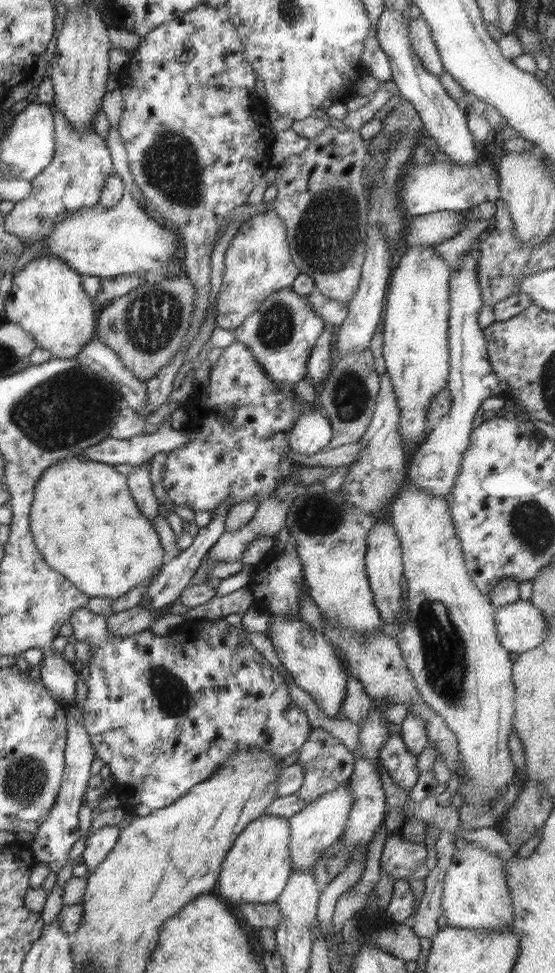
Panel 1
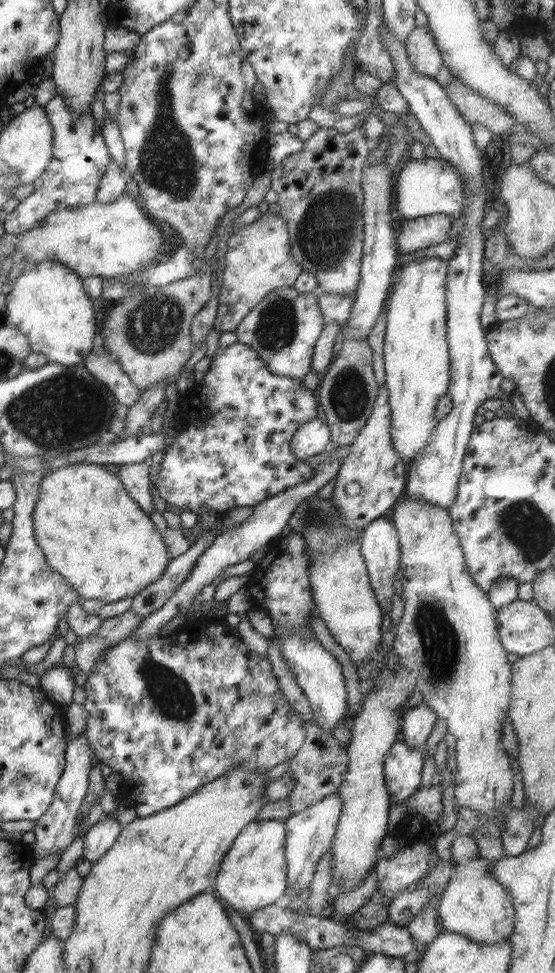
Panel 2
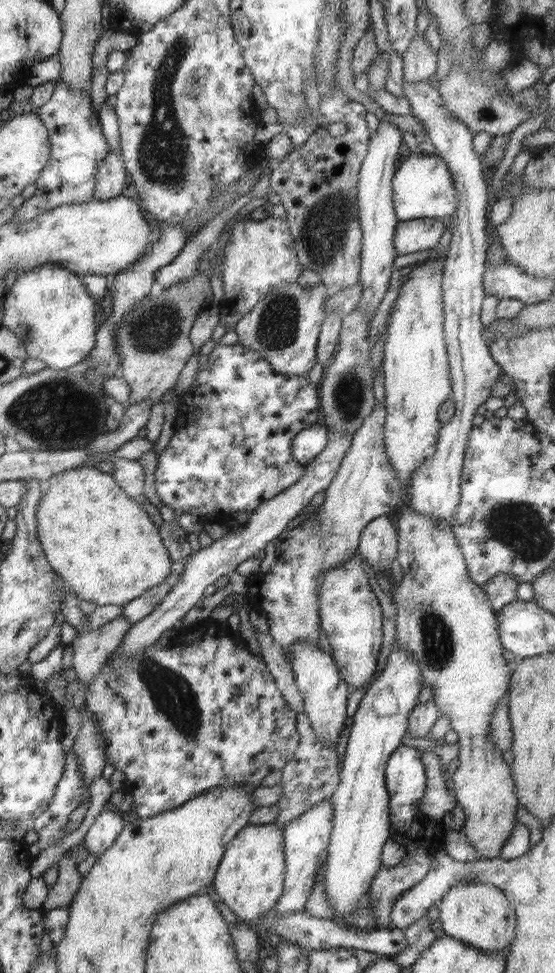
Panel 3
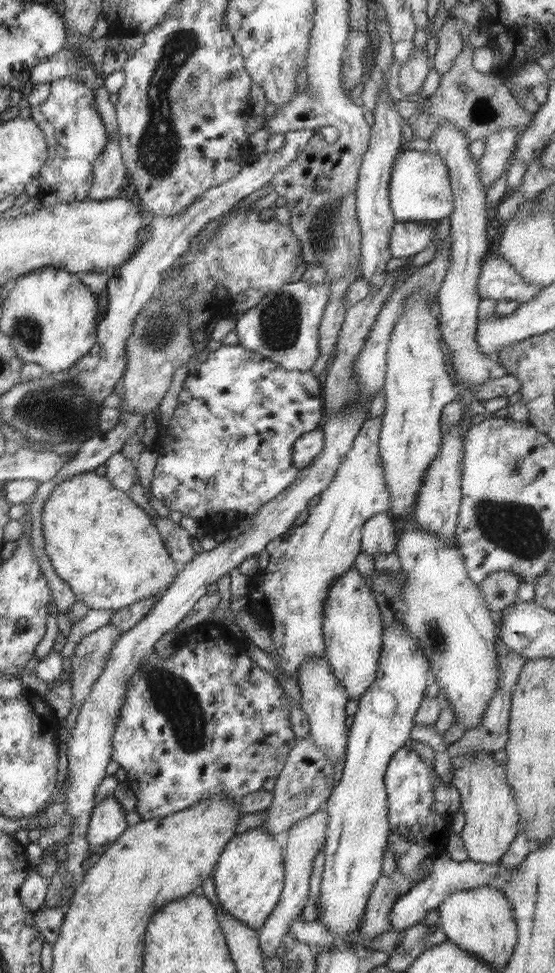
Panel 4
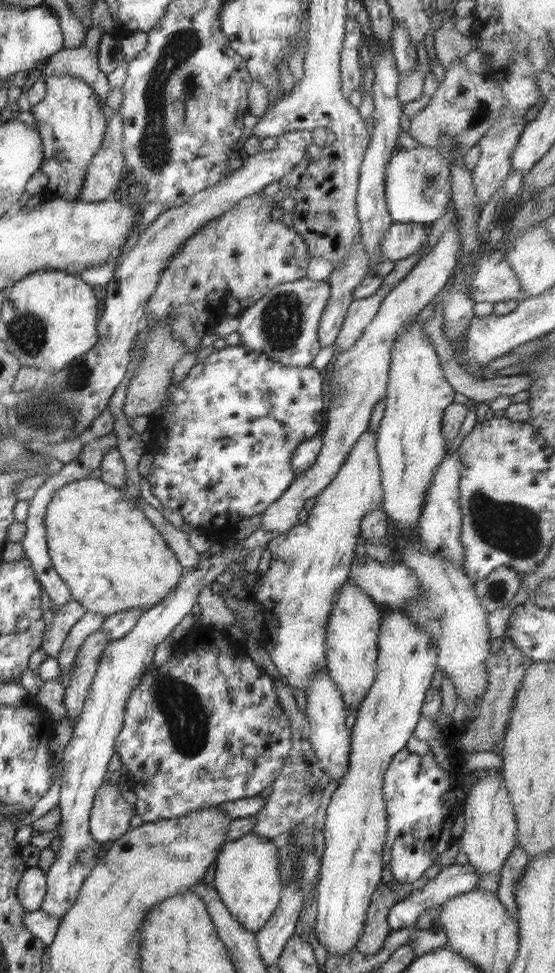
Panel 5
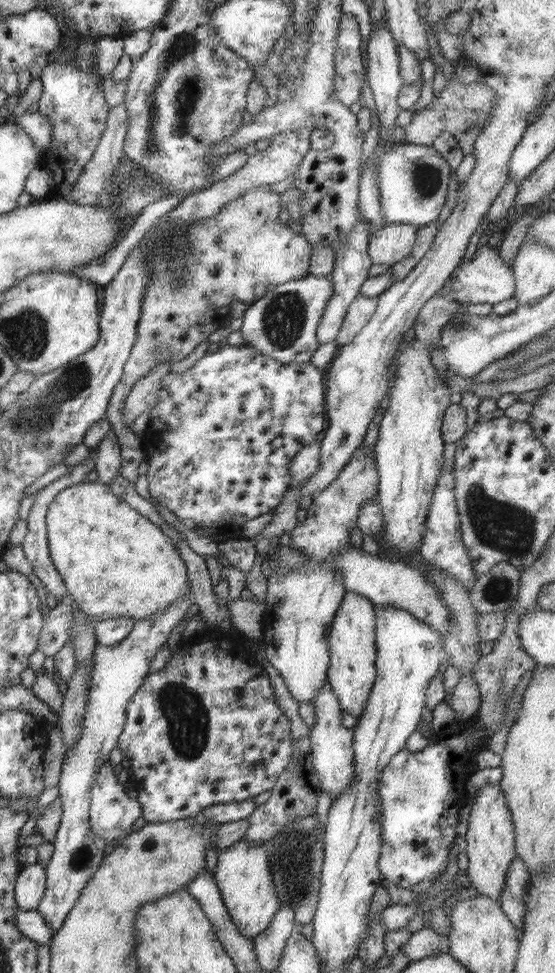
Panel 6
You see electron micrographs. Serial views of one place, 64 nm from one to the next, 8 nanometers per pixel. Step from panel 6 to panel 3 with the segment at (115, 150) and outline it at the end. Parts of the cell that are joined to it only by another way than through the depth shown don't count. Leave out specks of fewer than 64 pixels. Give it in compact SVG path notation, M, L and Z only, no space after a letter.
M108 151L104 161L100 162L96 175L94 199L106 200L122 195L125 188L126 172L121 151Z

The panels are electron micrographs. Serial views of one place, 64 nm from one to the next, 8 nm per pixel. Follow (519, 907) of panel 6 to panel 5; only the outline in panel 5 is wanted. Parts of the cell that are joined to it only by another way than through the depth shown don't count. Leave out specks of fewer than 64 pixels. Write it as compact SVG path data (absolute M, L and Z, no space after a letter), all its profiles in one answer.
M518 846L509 855L508 860L504 862L502 870L500 870L500 882L496 891L496 896L502 900L502 904L506 906L506 910L510 912L511 916L516 919L518 912L518 905L516 905L516 884L520 882L526 864L529 862L529 857L526 852L523 852Z

